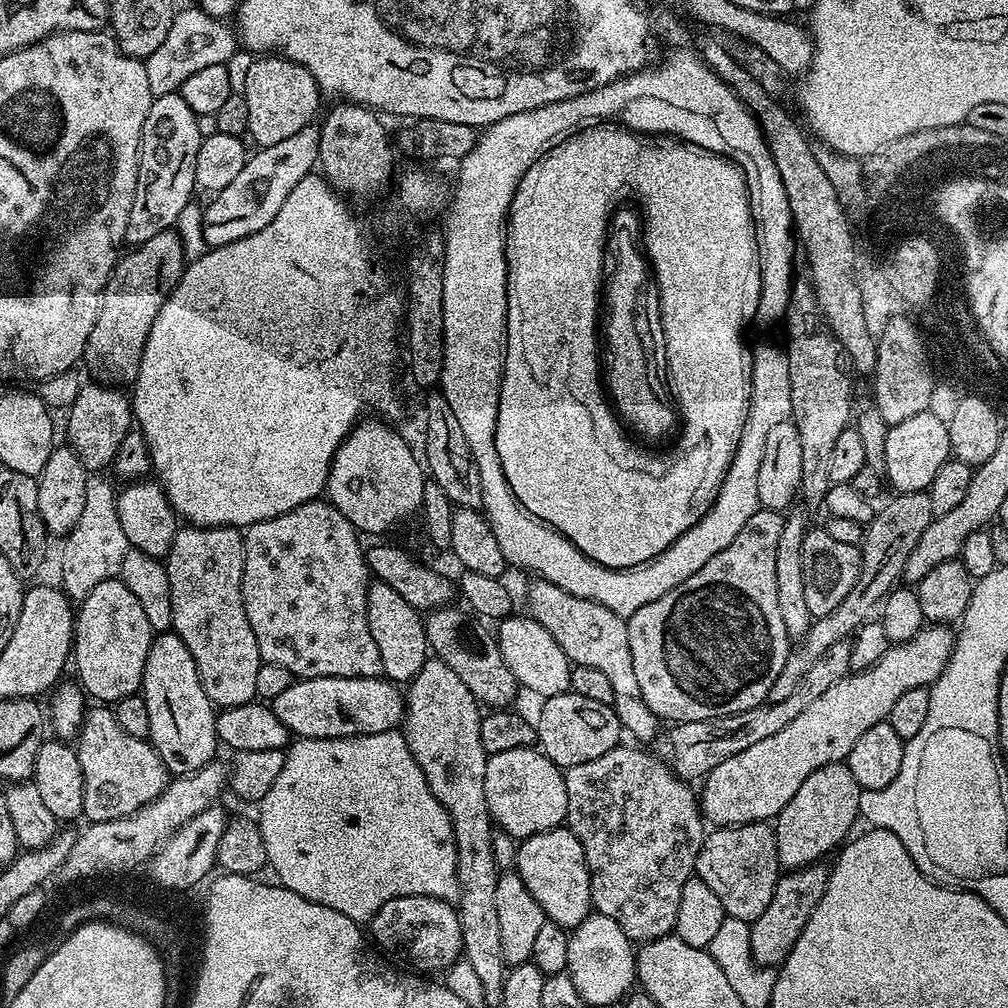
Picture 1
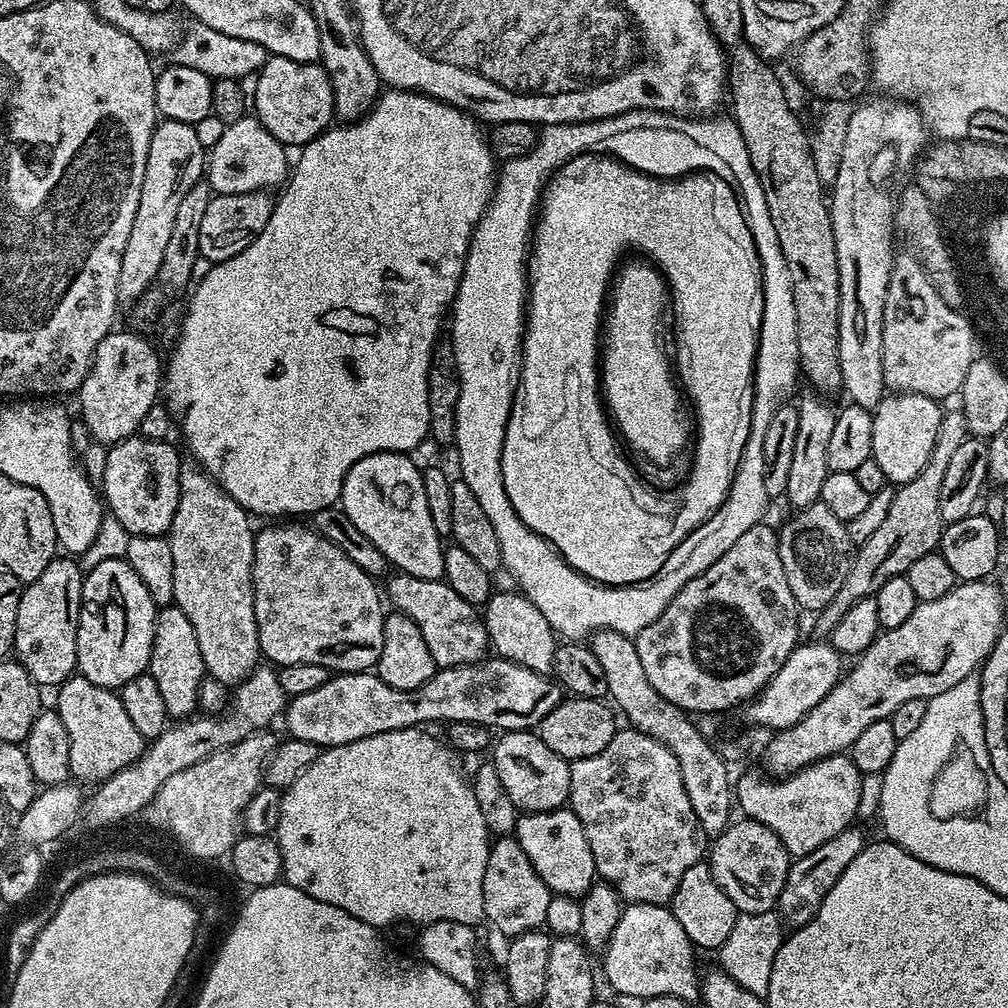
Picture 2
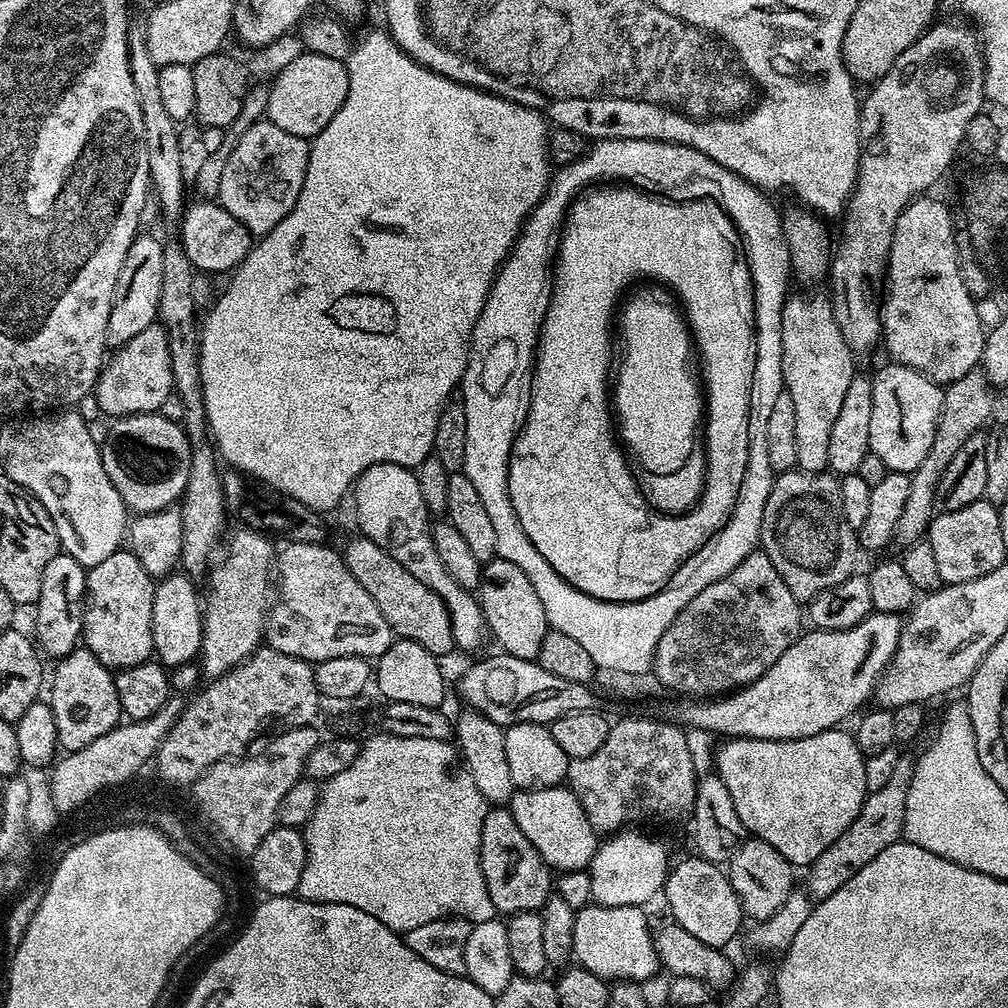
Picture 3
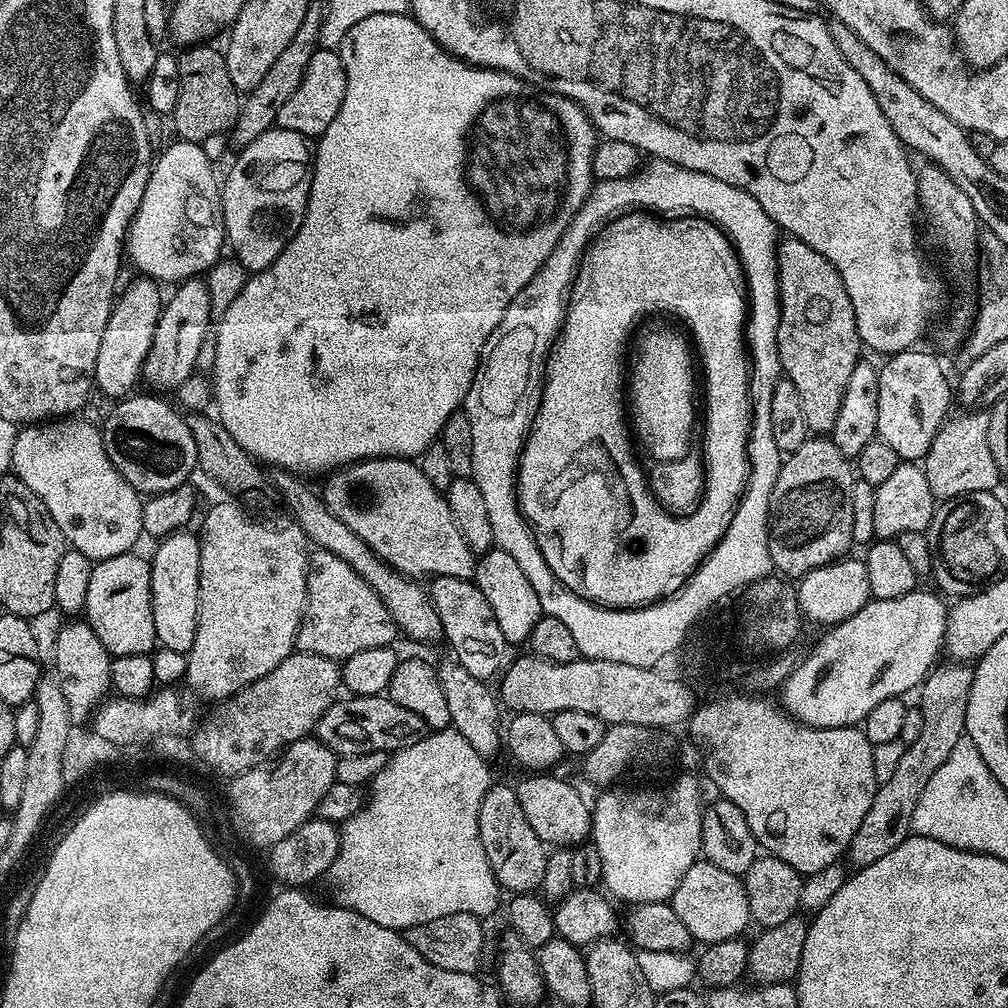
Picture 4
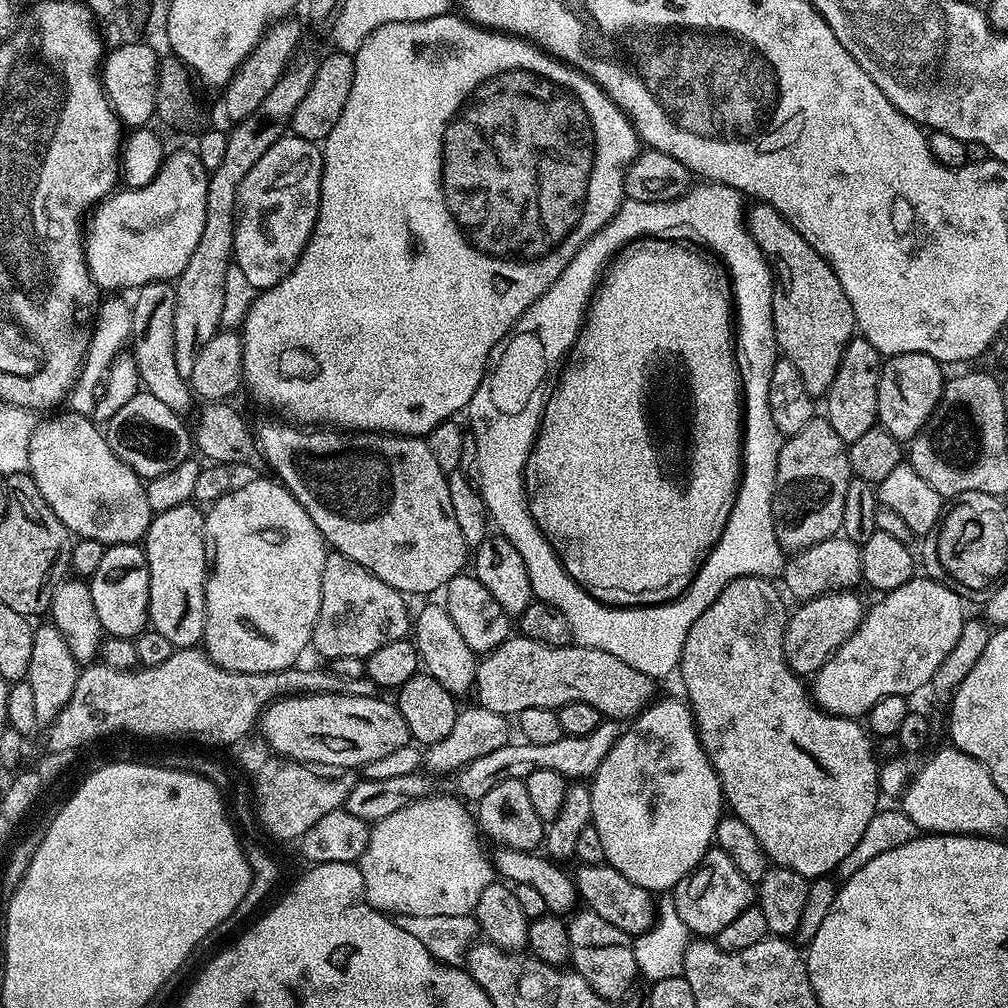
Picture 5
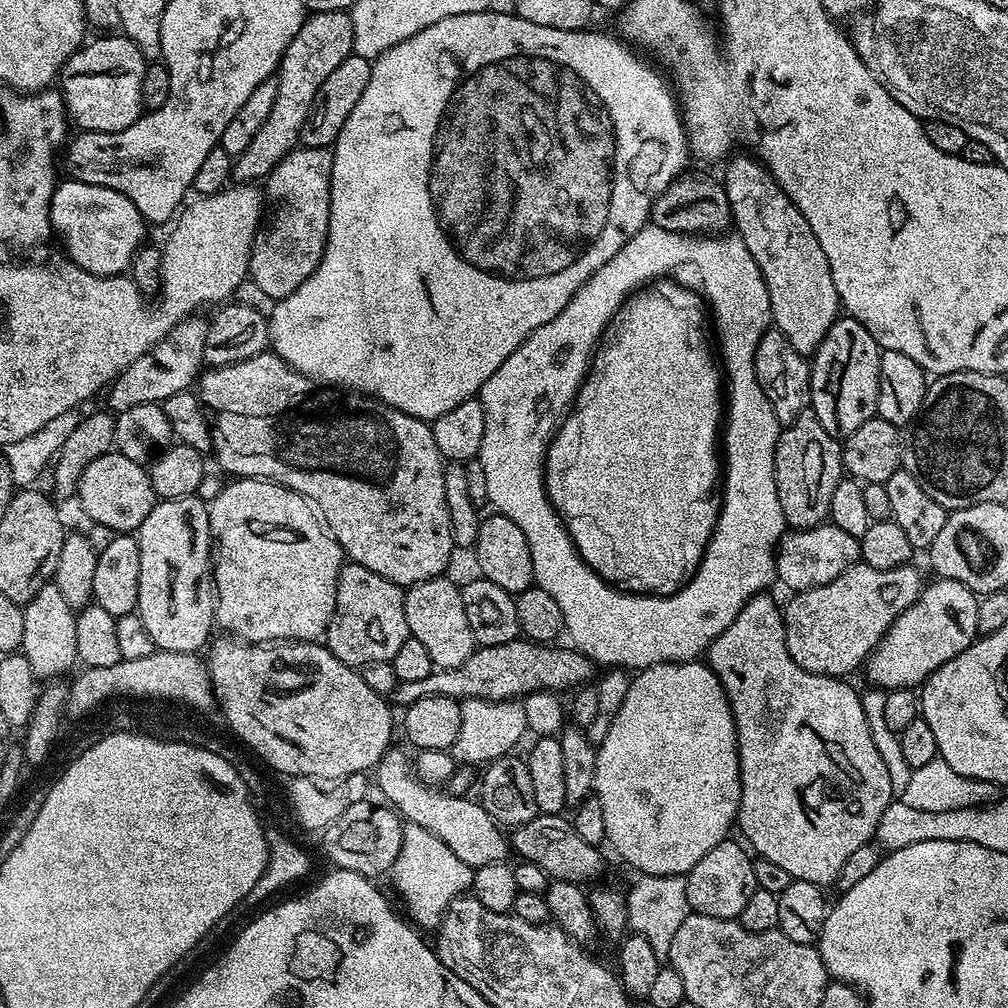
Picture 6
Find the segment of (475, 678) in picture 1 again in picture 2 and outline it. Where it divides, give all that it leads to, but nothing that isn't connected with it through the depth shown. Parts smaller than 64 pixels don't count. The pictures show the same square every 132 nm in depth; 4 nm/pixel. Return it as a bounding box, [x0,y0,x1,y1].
[387,574,490,669]

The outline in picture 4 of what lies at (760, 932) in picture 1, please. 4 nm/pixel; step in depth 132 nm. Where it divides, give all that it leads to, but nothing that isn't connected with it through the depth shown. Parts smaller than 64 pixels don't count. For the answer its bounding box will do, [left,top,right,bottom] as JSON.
[850,662,975,869]

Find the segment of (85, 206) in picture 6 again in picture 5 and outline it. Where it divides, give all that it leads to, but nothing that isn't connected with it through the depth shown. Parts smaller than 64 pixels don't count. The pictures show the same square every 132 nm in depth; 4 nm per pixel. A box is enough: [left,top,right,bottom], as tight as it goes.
[84,151,209,294]

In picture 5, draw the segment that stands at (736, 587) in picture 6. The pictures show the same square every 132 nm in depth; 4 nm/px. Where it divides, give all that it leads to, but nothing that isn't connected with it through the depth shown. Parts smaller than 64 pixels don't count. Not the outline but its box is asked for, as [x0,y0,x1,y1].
[466,182,786,678]

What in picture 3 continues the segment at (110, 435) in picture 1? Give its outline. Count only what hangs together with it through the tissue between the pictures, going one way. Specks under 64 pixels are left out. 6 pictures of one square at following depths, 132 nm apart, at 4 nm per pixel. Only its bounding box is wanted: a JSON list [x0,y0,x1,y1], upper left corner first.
[94,323,173,418]

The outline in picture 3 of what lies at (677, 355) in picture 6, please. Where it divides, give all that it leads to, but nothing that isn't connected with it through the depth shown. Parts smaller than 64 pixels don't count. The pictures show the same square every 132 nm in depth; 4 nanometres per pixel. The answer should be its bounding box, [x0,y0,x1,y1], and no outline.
[508,186,756,604]

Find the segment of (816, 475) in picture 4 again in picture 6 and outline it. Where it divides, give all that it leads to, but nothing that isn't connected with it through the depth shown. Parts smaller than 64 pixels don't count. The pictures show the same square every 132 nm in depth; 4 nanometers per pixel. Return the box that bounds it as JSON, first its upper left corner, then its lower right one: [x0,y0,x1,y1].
[774,410,845,529]

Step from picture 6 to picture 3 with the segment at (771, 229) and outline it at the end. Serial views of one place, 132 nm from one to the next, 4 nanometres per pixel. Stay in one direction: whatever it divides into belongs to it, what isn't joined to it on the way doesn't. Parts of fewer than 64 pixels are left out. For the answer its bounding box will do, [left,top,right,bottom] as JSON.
[782,295,857,472]

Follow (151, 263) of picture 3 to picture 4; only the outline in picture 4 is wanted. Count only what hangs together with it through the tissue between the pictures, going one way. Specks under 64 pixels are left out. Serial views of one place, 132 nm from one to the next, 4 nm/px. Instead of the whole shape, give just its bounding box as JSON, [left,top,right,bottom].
[94,278,162,397]

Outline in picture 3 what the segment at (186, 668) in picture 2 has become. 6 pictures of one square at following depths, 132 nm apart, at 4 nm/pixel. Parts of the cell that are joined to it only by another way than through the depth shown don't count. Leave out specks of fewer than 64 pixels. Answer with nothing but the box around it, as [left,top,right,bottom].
[152,574,204,669]

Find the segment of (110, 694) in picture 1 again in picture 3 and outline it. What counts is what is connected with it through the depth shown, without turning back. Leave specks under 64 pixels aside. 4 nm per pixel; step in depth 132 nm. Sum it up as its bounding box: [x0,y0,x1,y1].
[83,550,154,668]

